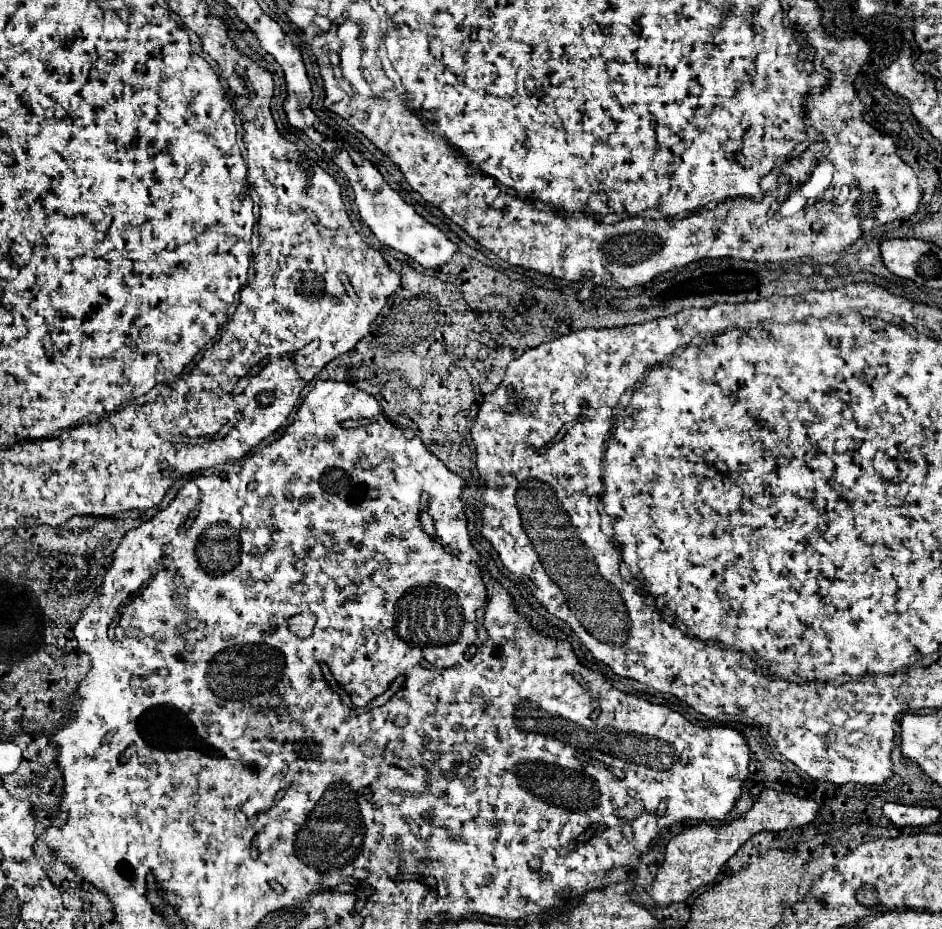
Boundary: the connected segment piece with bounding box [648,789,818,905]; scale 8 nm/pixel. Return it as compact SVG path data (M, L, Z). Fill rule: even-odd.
M764 789L760 797L754 801L750 811L742 817L714 827L714 825L692 825L684 827L678 835L668 841L666 859L658 869L656 881L648 887L650 897L658 905L670 905L674 901L686 901L698 887L714 883L722 865L758 831L784 831L794 827L804 827L816 819L818 803L812 799L800 799L790 793L778 793L774 789Z

